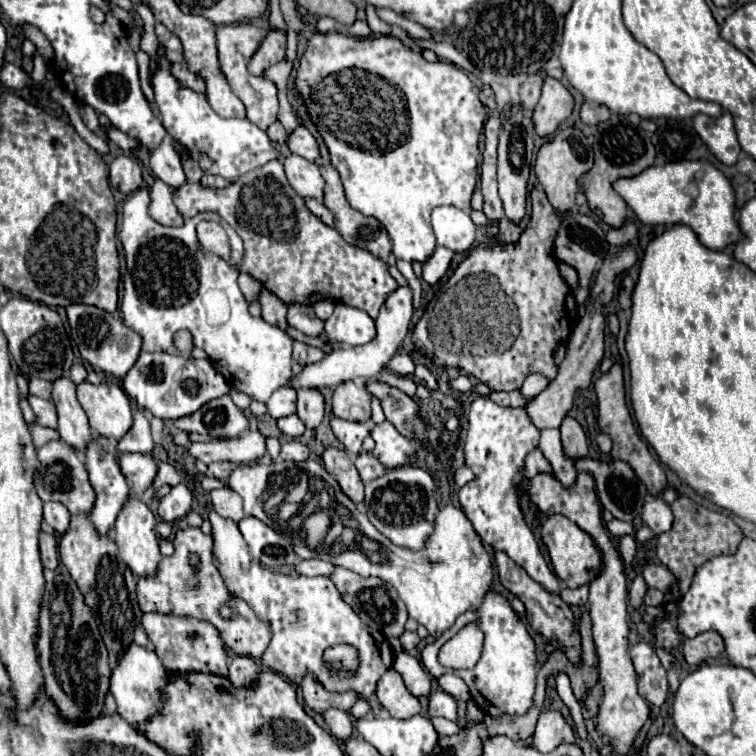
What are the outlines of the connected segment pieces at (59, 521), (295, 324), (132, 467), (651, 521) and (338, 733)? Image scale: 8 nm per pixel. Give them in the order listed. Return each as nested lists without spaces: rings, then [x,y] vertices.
[[[46,502],[44,504],[44,520],[48,526],[56,530],[56,534],[64,534],[70,522],[70,512],[60,502]]]
[[[290,304],[288,306],[288,324],[306,336],[320,336],[324,332],[324,322],[314,316],[312,306],[304,304]]]
[[[122,454],[120,456],[120,468],[128,482],[132,482],[132,492],[142,496],[156,478],[158,464],[154,456],[142,456],[142,454]]]
[[[654,496],[642,506],[642,520],[654,534],[662,534],[672,526],[672,510],[660,496]]]
[[[336,708],[326,710],[324,712],[324,720],[326,720],[326,724],[330,728],[330,734],[334,738],[340,738],[340,740],[348,740],[350,738],[354,726],[352,726],[352,718],[350,718],[350,714],[346,710],[336,710]]]

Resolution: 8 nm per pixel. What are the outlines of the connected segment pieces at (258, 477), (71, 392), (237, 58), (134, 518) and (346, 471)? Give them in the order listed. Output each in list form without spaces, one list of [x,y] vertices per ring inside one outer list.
[[[254,462],[254,464],[240,464],[230,480],[228,486],[232,490],[236,490],[242,500],[244,500],[244,512],[248,516],[256,516],[262,522],[268,522],[268,516],[264,512],[264,502],[266,502],[266,494],[264,494],[264,464]]]
[[[60,376],[52,382],[52,400],[58,410],[58,432],[62,440],[82,454],[90,442],[90,424],[76,400],[76,384],[68,376]]]
[[[226,24],[226,26],[218,26],[216,28],[216,44],[218,44],[218,60],[220,60],[220,68],[226,74],[234,94],[244,102],[246,112],[248,112],[248,120],[252,124],[256,124],[260,130],[268,130],[268,126],[272,122],[276,122],[278,116],[278,98],[276,98],[276,86],[272,82],[266,80],[258,80],[254,76],[248,74],[246,64],[252,58],[252,54],[256,52],[260,40],[262,40],[264,32],[252,24]]]
[[[130,494],[126,498],[126,508],[122,508],[122,512],[118,514],[118,520],[114,524],[112,530],[112,538],[118,544],[118,550],[124,558],[124,562],[130,566],[130,570],[134,574],[146,576],[152,574],[158,566],[158,562],[162,560],[162,554],[158,550],[158,538],[156,538],[157,519],[154,512],[150,510],[148,504],[144,504],[140,498],[136,498],[134,494]]]
[[[328,446],[322,452],[322,464],[338,480],[340,488],[354,504],[364,500],[364,482],[354,466],[352,454],[348,454],[346,450],[340,450],[336,446]]]

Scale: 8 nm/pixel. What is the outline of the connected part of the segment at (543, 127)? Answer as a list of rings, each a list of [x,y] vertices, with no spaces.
[[[544,78],[542,96],[540,102],[534,108],[534,126],[538,136],[552,134],[562,120],[566,120],[572,114],[574,98],[572,94],[560,84],[556,78]]]

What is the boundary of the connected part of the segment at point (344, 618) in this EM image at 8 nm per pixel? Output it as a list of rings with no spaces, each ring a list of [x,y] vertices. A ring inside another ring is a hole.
[[[208,504],[208,510],[214,536],[216,568],[220,570],[230,594],[242,598],[246,604],[250,604],[250,608],[260,620],[270,624],[272,640],[260,658],[262,666],[286,676],[292,684],[300,684],[306,676],[312,676],[328,692],[356,692],[362,700],[372,698],[378,678],[394,662],[394,652],[386,636],[382,636],[378,628],[362,624],[358,614],[342,600],[342,594],[338,592],[338,588],[334,588],[334,582],[330,578],[278,574],[254,562],[246,552],[246,542],[242,540],[238,526],[232,520],[220,518],[212,510],[212,504]],[[330,642],[358,642],[360,672],[356,674],[356,678],[334,676],[324,664],[320,664],[320,654],[326,646],[330,646]]]

